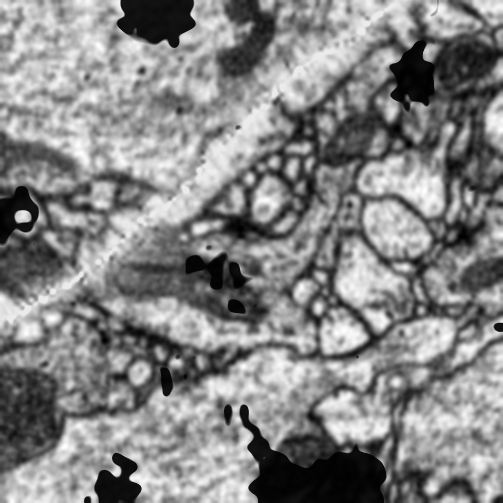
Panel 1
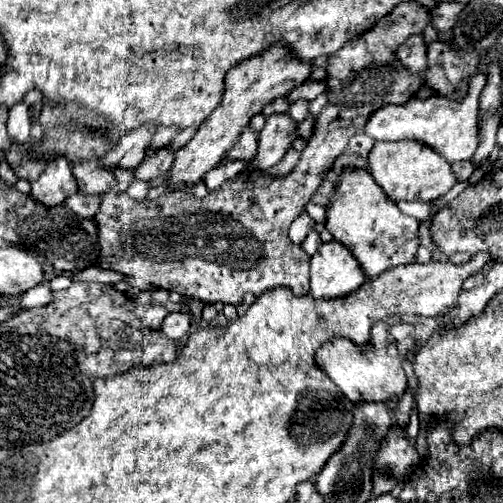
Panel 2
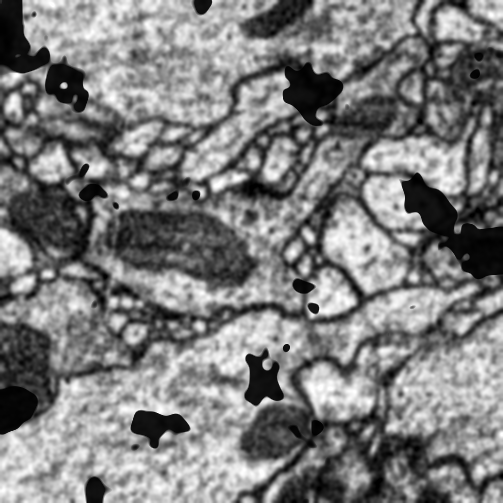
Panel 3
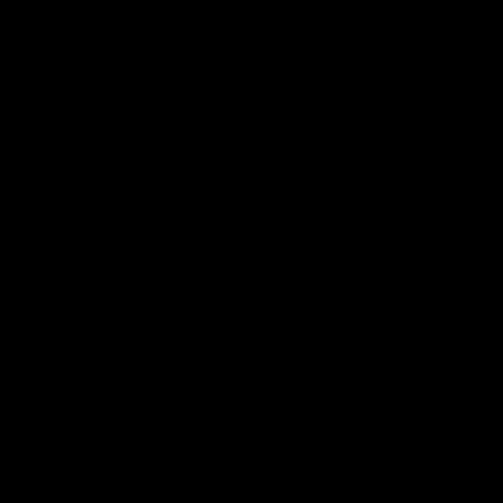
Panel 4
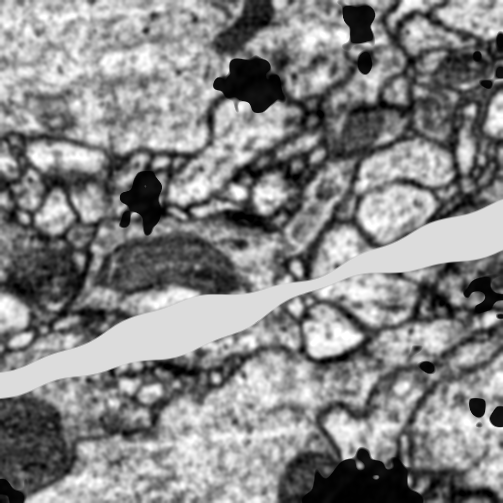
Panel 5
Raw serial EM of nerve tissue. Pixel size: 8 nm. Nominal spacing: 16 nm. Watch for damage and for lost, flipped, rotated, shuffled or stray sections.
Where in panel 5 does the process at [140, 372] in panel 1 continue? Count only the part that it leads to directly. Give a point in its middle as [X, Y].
[150, 395]

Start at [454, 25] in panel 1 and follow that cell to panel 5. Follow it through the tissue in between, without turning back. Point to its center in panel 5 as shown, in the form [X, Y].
[420, 36]

